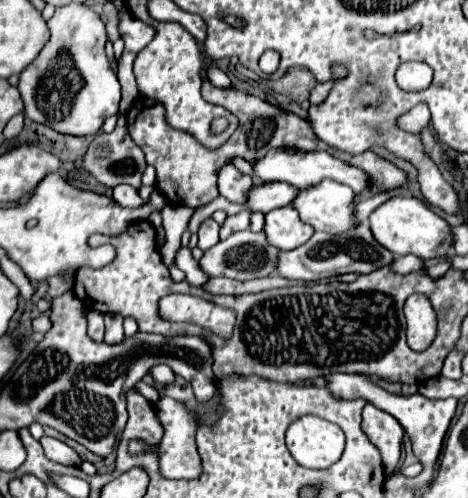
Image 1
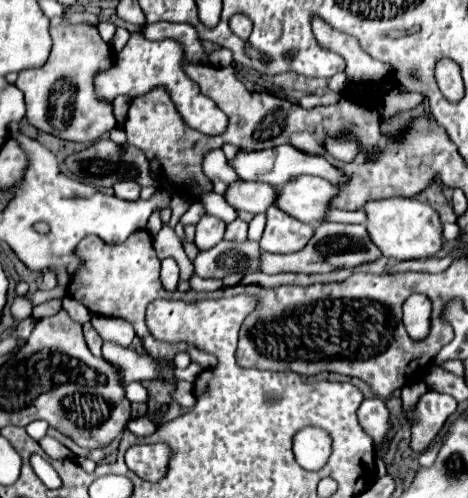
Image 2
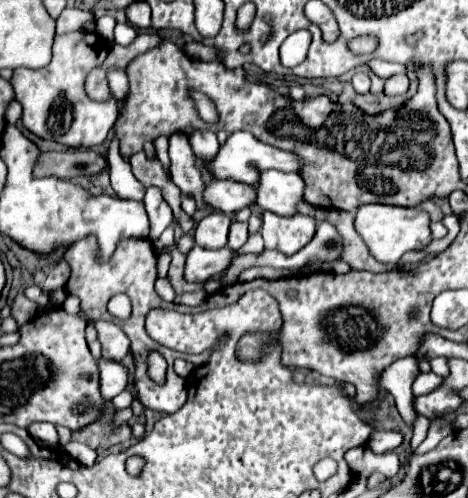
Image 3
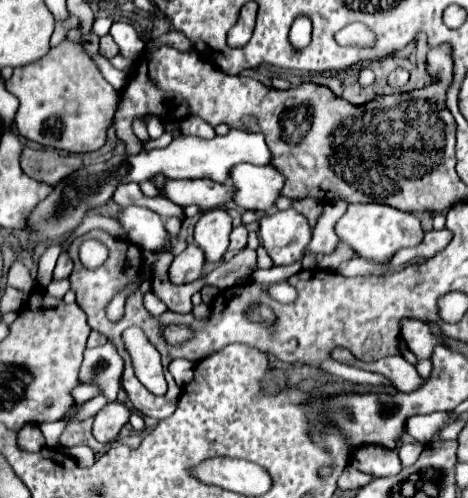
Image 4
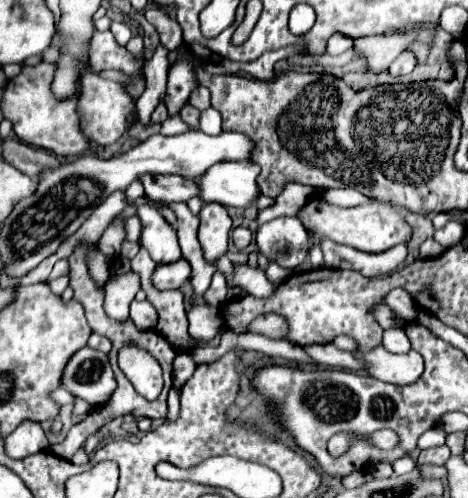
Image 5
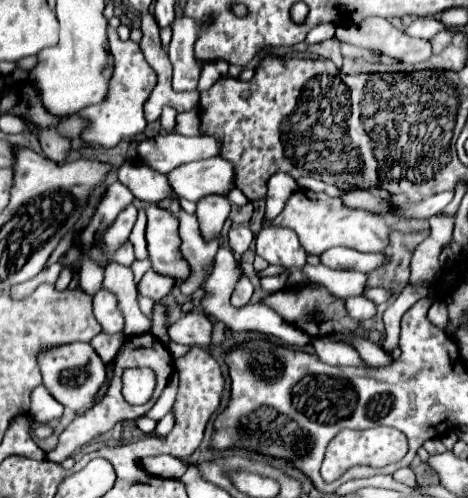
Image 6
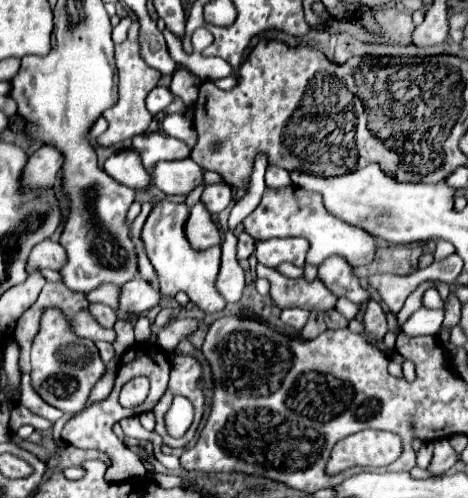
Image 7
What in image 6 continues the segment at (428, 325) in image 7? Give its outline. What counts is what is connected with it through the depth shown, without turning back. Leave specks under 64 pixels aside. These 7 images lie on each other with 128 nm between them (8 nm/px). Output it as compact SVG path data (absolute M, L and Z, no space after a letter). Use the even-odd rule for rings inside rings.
M442 300L434 302L434 304L432 304L432 308L428 310L428 320L430 320L432 324L436 324L436 326L444 328L444 326L446 326L446 322L448 322L448 310L446 310L446 302L442 302Z

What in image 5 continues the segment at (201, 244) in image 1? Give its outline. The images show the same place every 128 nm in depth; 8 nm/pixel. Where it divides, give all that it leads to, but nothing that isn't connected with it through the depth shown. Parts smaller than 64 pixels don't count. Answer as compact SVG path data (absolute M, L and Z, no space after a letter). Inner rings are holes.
M204 204L200 210L200 230L198 240L204 250L206 262L216 262L220 256L228 252L228 234L232 228L232 220L222 204ZM217 271L213 278L209 289L205 292L203 298L206 303L211 306L222 305L227 298L227 282L224 275Z

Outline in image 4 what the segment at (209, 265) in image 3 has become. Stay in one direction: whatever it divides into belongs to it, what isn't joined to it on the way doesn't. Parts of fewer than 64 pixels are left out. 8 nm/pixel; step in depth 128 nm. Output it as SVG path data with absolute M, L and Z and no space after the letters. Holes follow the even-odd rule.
M188 244L188 248L178 254L170 266L170 276L174 284L186 284L200 278L206 256L196 244Z

